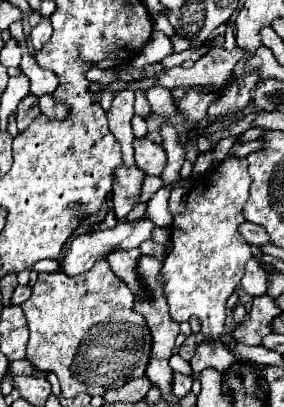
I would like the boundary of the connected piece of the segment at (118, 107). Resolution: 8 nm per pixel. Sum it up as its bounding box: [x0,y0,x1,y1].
[107,90,135,166]

